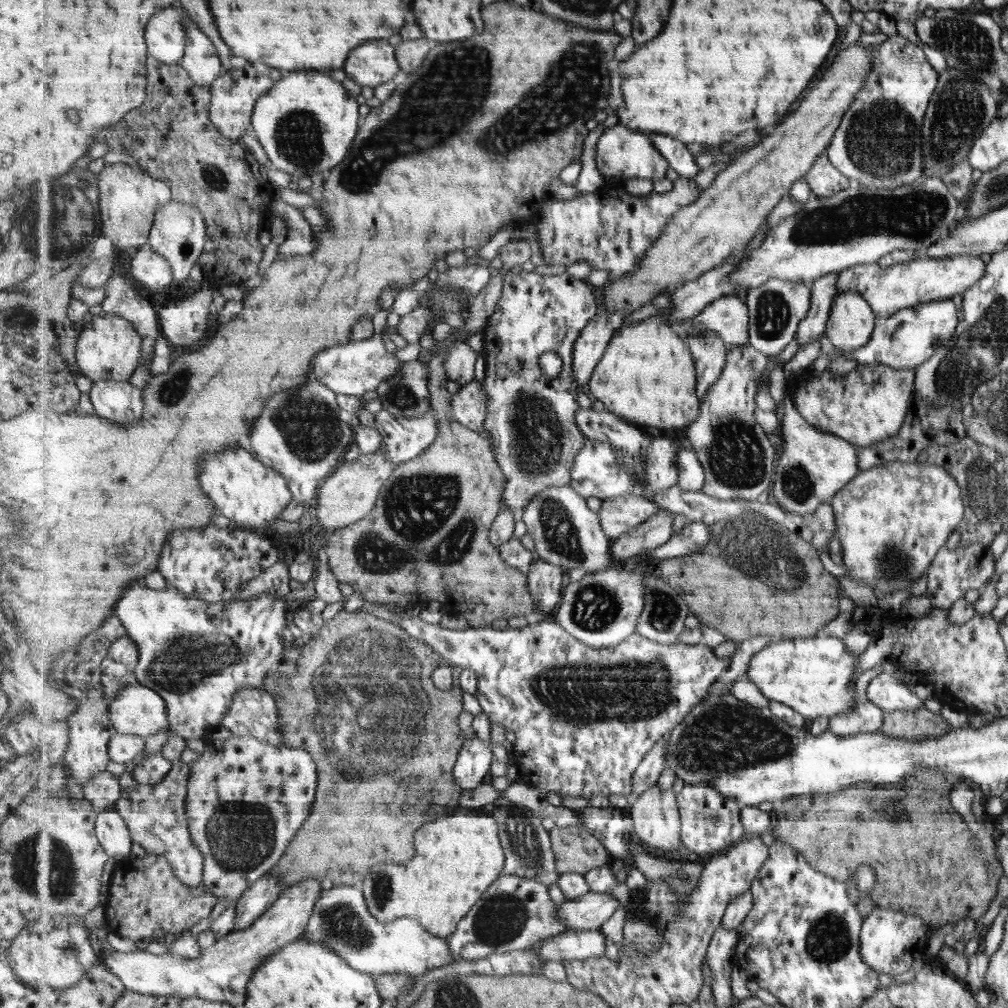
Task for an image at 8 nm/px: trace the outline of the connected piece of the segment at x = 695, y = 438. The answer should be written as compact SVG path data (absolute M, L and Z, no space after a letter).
M751 344L744 348L729 348L728 360L719 380L706 393L697 420L686 427L689 443L698 454L706 471L703 492L724 500L757 500L769 490L776 474L775 446L767 431L755 417L757 410L758 377L751 354Z

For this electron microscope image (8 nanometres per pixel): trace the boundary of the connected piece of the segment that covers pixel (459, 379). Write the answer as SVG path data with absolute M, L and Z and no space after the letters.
M465 341L450 346L450 354L446 361L447 375L450 380L457 382L461 387L473 382L478 355Z

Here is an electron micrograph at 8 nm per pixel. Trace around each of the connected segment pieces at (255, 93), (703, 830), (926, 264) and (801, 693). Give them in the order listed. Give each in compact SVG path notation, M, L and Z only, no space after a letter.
M245 68L224 70L222 75L213 81L211 86L212 103L210 106L210 119L217 126L218 132L232 139L243 138L252 127L254 108L259 98L273 88L271 76L255 74L255 69Z
M699 782L695 786L685 785L676 795L682 821L682 840L689 851L697 854L724 852L745 838L742 824L742 804L727 798L715 786Z
M954 255L941 259L912 258L881 268L877 262L850 266L842 270L837 280L835 298L853 291L863 295L870 302L871 308L879 319L887 318L901 309L909 309L923 303L951 299L954 294L961 294L971 285L977 284L985 272L985 265L978 256Z
M817 636L776 639L753 656L751 663L749 663L749 669L747 669L747 677L753 684L759 686L759 690L771 701L783 702L783 704L791 706L799 711L799 714L804 714L807 720L814 721L821 716L831 719L837 715L843 715L859 705L858 679L855 678L859 656L860 654L853 654L845 649L841 638Z

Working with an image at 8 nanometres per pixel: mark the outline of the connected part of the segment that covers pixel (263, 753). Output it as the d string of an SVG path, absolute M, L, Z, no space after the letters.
M231 735L226 739L210 739L205 745L204 752L199 756L196 761L191 761L191 778L190 785L188 786L187 808L188 816L190 819L190 830L194 844L205 855L204 863L204 880L203 885L217 895L219 899L226 899L230 906L235 908L235 902L243 896L247 889L251 888L255 882L258 882L262 877L279 864L282 856L286 853L297 837L298 833L302 830L305 822L310 818L312 807L316 802L316 793L318 792L319 771L317 763L313 755L307 750L291 748L284 746L273 746L269 742L262 739L255 738L255 736L237 736Z

